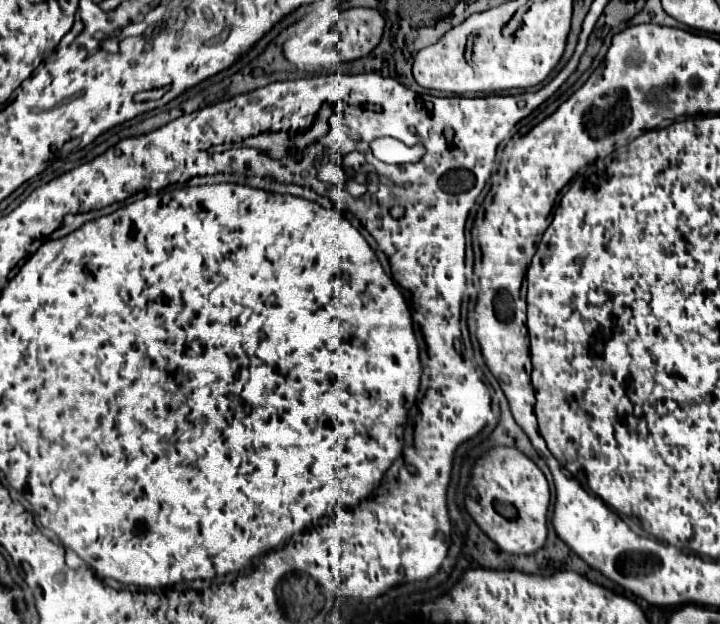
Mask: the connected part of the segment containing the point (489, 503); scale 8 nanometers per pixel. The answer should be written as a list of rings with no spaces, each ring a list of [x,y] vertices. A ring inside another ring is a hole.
[[[494,447],[484,453],[472,469],[470,491],[466,497],[466,509],[480,529],[510,555],[534,555],[548,539],[548,505],[550,487],[544,473],[532,459],[514,447]],[[506,501],[518,509],[518,519],[504,519],[496,511],[496,503]]]

